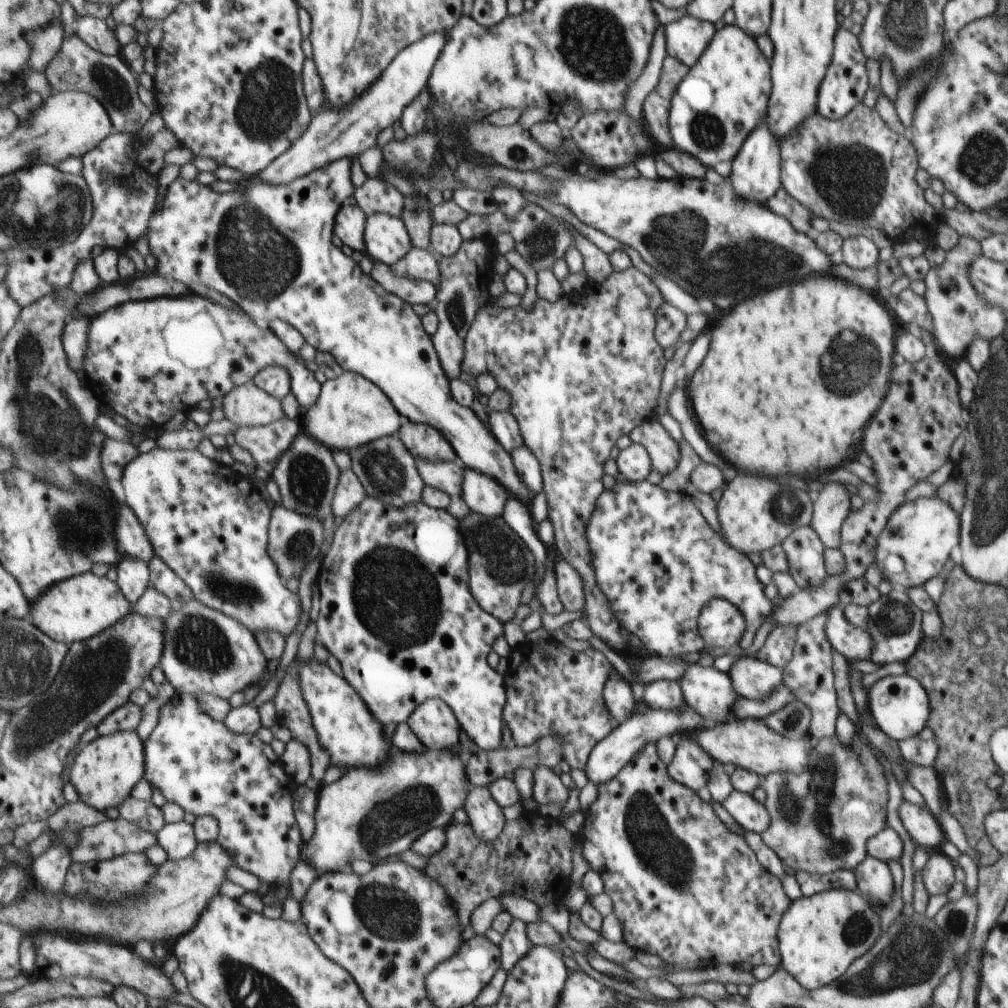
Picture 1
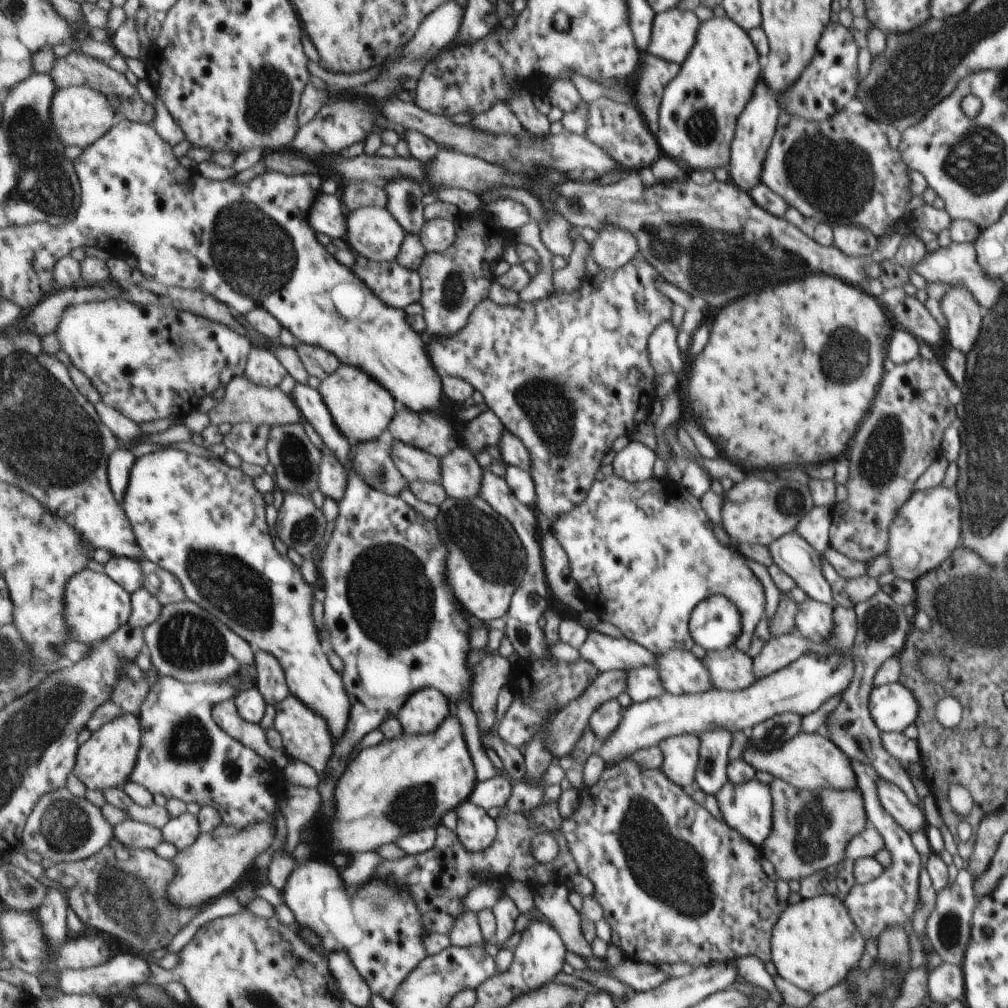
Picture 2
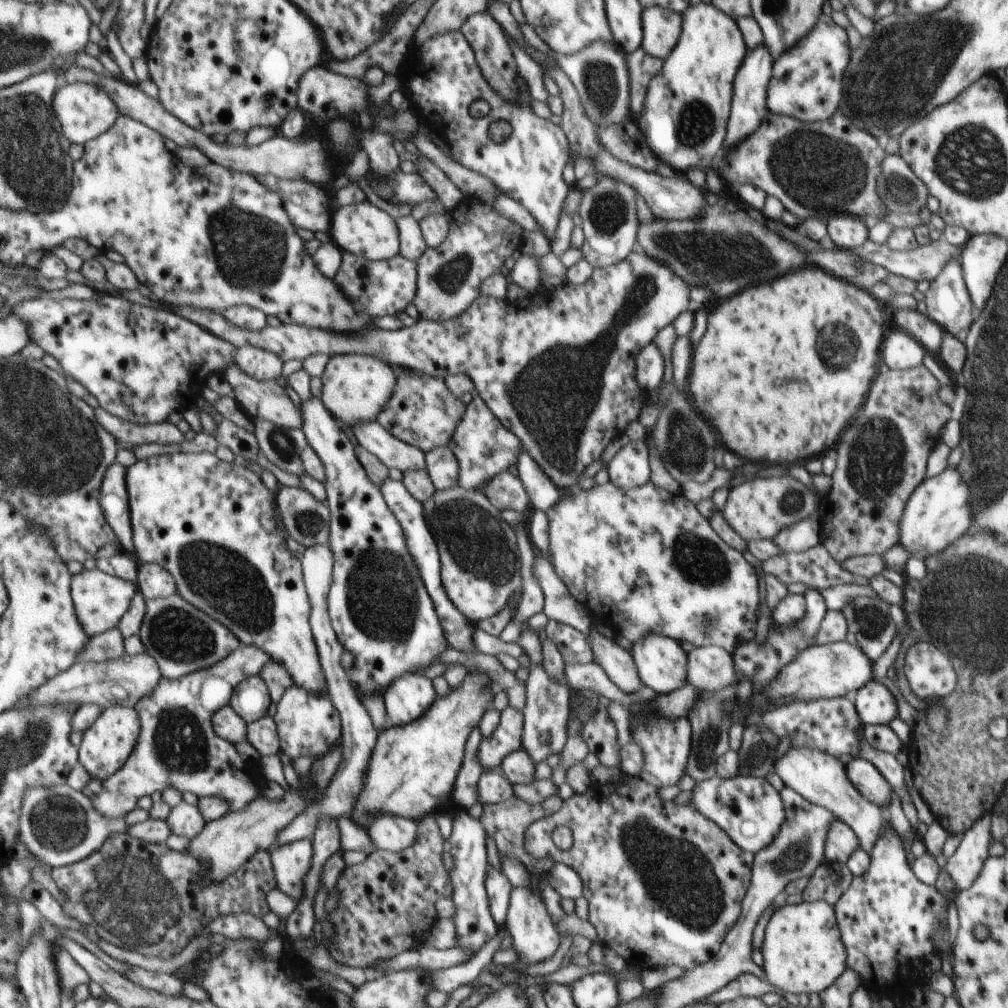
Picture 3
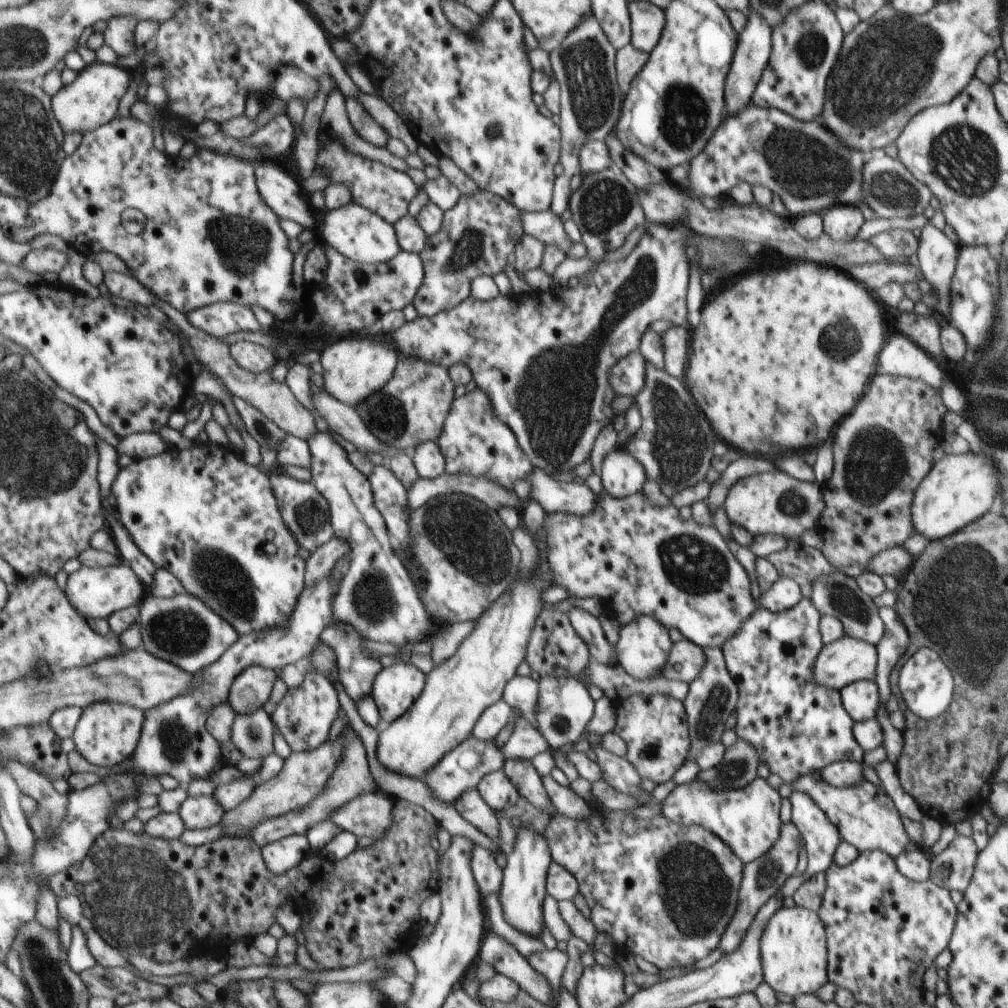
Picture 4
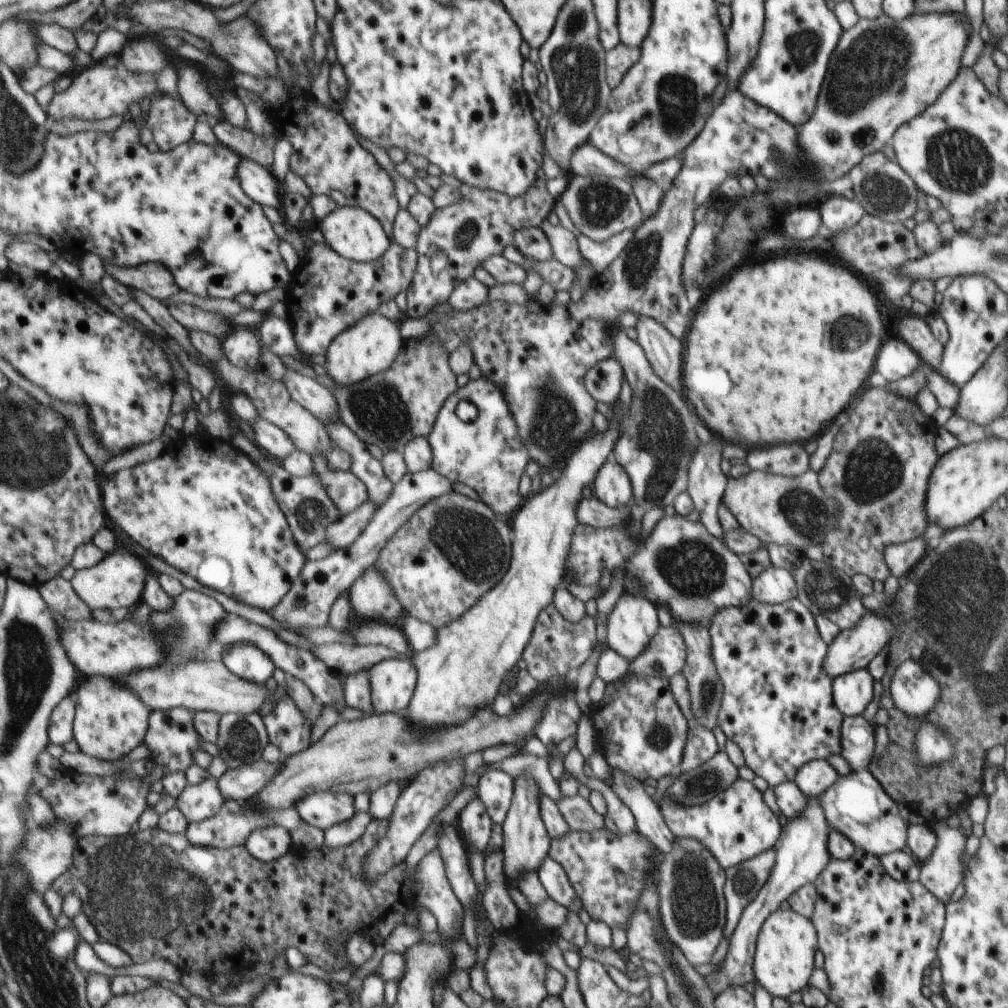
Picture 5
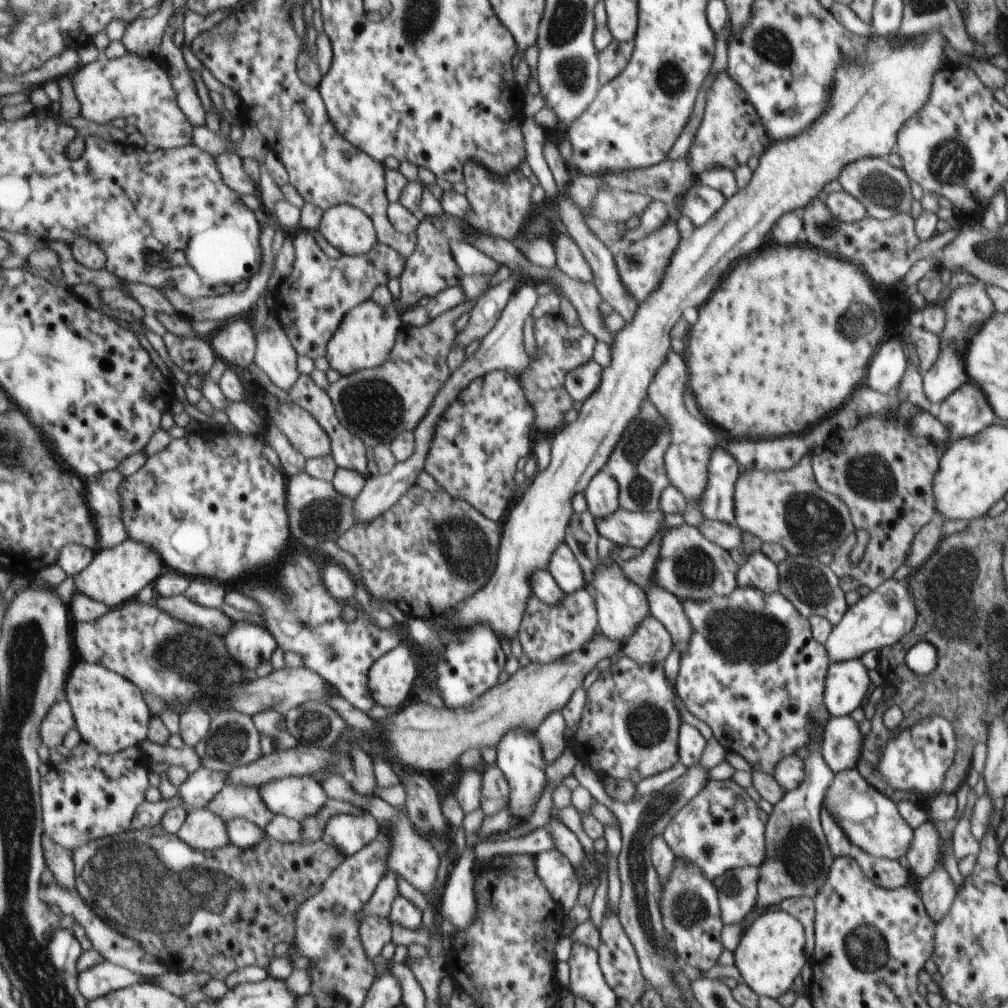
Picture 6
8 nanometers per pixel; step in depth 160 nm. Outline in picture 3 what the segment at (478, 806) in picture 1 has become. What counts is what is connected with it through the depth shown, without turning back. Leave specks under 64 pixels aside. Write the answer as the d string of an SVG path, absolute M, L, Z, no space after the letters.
M458 807L452 808L451 811L454 828L448 841L448 851L452 854L454 869L449 874L454 887L453 901L456 905L454 922L458 933L458 946L477 953L501 931L491 913L490 896L486 890L490 866L487 862L487 836L492 836L485 820L473 818L466 812L467 810Z

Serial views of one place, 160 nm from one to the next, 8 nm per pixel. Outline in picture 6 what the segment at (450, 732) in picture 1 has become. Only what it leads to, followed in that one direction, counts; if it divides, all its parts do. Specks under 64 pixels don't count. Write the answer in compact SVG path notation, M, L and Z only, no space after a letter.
M399 645L376 661L370 670L370 689L375 702L401 708L419 678L417 660L407 646Z

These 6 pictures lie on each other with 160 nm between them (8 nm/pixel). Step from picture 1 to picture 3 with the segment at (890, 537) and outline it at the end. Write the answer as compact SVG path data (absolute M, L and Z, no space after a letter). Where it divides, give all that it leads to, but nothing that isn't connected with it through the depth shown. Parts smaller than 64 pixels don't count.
M946 468L937 477L927 479L915 498L907 504L907 514L903 514L903 542L898 542L910 557L925 560L937 555L953 542L958 541L964 533L974 529L971 514L971 490L966 486L957 468Z

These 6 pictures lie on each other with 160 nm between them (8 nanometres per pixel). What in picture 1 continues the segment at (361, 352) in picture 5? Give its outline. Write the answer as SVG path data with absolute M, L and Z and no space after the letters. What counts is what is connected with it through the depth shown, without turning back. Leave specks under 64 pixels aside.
M346 371L322 384L318 404L307 411L303 428L330 449L348 452L398 433L402 429L402 415L377 384L361 374Z

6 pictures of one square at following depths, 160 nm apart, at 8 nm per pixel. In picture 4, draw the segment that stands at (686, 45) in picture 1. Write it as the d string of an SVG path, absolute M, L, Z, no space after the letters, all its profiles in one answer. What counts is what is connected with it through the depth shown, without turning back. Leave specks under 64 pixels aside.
M629 1L626 10L630 20L630 43L649 54L665 28L665 11L647 1Z

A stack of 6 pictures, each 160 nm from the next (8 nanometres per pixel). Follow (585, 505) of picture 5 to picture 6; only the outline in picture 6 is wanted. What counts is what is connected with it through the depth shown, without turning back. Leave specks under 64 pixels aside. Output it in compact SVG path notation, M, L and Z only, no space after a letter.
M618 508L607 517L596 520L600 535L614 544L643 549L659 530L663 512L631 512Z

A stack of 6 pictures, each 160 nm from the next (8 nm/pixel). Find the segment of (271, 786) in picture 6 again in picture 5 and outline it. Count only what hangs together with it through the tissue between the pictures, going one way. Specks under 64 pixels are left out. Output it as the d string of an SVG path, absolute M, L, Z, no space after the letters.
M316 792L297 803L298 811L308 822L322 831L351 820L355 816L355 798L347 794Z

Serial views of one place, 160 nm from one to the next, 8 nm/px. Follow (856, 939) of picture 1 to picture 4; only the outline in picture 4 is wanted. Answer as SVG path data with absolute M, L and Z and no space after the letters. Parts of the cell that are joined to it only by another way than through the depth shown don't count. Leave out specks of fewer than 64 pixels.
M787 903L771 916L760 940L760 954L763 980L776 992L787 996L801 996L814 993L820 986L829 982L829 952L826 950L826 934L823 934L822 919L817 911L797 907Z

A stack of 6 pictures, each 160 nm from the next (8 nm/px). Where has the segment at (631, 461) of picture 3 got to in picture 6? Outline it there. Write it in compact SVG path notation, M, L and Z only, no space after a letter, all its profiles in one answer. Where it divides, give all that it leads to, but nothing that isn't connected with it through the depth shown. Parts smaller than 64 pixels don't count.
M603 470L590 482L584 492L588 500L589 511L597 519L607 517L619 508L618 506L618 482Z

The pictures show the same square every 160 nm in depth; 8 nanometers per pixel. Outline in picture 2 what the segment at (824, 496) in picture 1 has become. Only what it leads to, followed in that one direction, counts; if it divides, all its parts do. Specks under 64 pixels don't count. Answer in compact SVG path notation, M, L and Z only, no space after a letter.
M813 506L793 532L797 532L815 552L822 554L829 547L828 531L834 515L833 508Z

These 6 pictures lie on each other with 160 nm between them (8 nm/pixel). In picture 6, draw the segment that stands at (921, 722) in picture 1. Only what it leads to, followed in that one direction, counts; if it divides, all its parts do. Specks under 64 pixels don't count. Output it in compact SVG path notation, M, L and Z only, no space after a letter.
M859 659L830 663L825 678L825 705L831 717L851 714L869 688L867 670Z

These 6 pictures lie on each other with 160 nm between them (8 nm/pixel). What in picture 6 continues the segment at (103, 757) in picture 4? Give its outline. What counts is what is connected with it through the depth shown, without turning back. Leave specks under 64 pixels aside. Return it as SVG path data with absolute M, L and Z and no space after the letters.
M78 662L71 671L64 697L71 703L82 740L100 753L117 754L147 740L153 720L150 706L144 692L122 674L99 663Z

